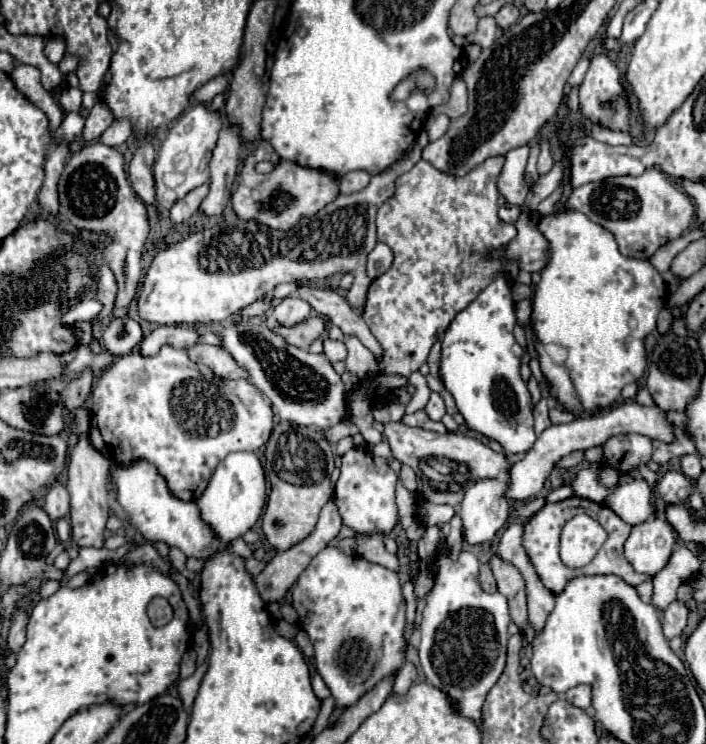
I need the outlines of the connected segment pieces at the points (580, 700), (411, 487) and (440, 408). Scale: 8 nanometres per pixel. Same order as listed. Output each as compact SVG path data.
M575 686L575 688L571 688L571 690L565 692L565 698L573 706L587 710L591 706L591 688L589 686Z
M401 466L401 474L399 474L403 486L409 490L409 492L415 492L417 490L417 476L415 472L409 468L409 466Z
M431 392L431 398L429 398L427 406L425 406L425 412L427 412L427 416L429 416L431 420L435 420L435 422L441 422L441 418L445 416L443 398L441 398L437 392Z

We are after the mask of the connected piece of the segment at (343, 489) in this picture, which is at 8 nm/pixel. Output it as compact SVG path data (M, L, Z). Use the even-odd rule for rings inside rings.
M351 448L341 456L341 476L335 488L335 504L343 518L343 524L357 532L389 532L399 522L395 506L395 484L397 474L391 470L387 460L373 456L365 448Z

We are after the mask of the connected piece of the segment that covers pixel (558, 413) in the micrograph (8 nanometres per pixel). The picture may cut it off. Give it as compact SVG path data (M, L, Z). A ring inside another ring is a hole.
M552 407L549 410L549 418L552 424L561 424L573 421L577 416L563 409Z

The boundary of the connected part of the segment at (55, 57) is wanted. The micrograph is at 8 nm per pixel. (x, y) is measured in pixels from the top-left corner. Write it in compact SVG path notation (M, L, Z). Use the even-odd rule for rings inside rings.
M49 38L47 46L45 46L45 56L53 62L59 64L61 58L65 54L65 42L61 42L61 38Z

